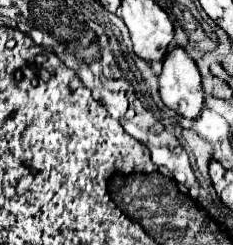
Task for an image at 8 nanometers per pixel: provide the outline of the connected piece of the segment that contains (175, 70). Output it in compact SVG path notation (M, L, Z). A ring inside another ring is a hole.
M181 47L167 51L163 57L163 69L159 75L159 95L169 109L183 117L195 119L201 111L201 75L195 61Z

